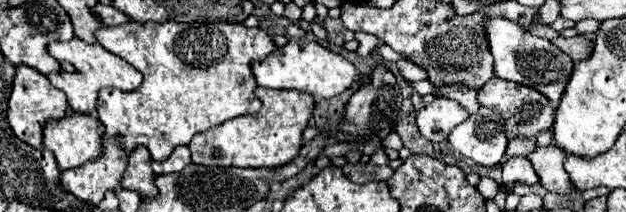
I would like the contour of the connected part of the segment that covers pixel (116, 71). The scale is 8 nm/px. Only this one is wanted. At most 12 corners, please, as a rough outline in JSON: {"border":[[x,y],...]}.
{"border":[[79,38],[47,50],[75,72],[47,74],[73,112],[95,112],[101,88],[127,92],[141,72]]}

